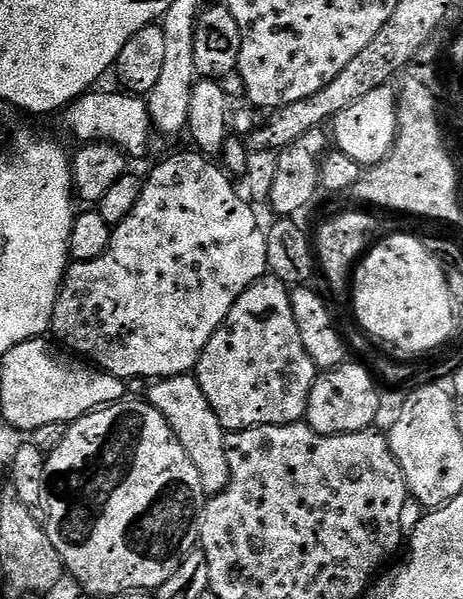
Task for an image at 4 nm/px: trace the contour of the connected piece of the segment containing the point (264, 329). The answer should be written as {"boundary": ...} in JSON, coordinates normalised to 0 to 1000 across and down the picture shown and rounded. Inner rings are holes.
{"boundary":[[[570,461],[533,479],[441,581],[425,629],[484,720],[657,703],[685,619],[667,588],[659,588],[659,574],[650,574],[641,534],[633,534],[622,472]]]}

